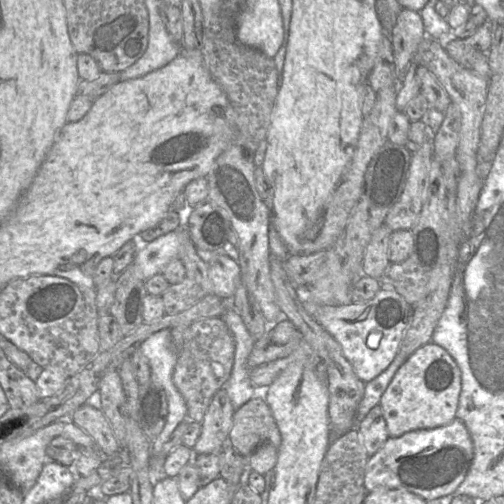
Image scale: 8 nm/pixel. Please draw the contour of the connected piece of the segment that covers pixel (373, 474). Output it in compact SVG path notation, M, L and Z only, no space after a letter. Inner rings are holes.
M455 418L447 425L407 432L389 437L384 445L369 457L364 486L367 492L377 489L402 489L424 500L452 494L466 477L474 456L471 435L466 425Z

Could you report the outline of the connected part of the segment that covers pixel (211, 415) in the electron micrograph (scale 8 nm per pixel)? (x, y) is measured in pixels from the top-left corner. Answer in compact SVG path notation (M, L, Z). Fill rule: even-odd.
M222 387L213 396L201 421L201 434L193 447L194 455L220 453L227 443L235 409Z

